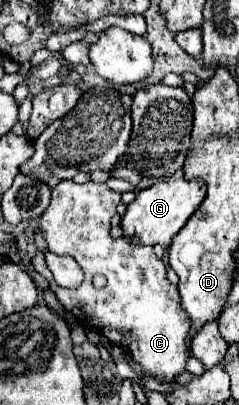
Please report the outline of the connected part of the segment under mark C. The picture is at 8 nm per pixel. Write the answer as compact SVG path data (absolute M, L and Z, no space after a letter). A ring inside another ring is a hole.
M60 181L58 187L52 189L52 199L48 209L44 211L40 219L40 231L48 243L48 249L56 255L70 255L76 259L76 263L84 271L84 281L76 289L64 289L60 287L52 277L50 269L46 267L44 253L38 251L38 255L32 259L32 267L44 275L50 281L52 291L56 293L58 301L66 311L70 311L82 325L90 329L98 329L110 343L122 347L124 351L130 353L136 365L140 365L152 379L158 383L170 383L174 381L180 373L186 371L186 361L190 359L190 317L184 313L180 305L180 295L176 285L172 285L166 277L166 265L160 261L152 247L138 247L128 243L126 239L112 239L110 237L110 219L116 213L116 205L120 203L120 193L108 189L106 185L100 183L84 183L78 185L74 181ZM96 273L102 273L108 279L108 285L102 289L94 289L90 277Z

